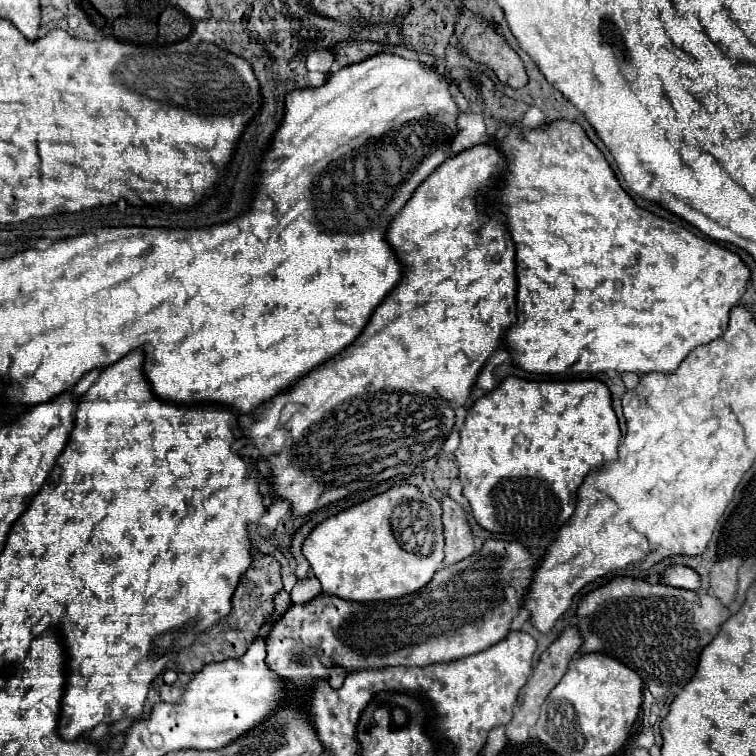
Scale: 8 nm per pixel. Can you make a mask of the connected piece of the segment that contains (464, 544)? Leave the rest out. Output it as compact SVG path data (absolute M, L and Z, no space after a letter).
M443 497L443 529L445 529L445 559L443 567L449 567L457 561L475 553L471 527L465 519L465 511L451 499Z

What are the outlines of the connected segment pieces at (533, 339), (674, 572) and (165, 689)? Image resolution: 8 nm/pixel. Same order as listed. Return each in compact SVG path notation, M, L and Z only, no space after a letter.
M553 121L539 129L519 129L513 131L499 141L499 149L509 159L509 171L503 179L503 185L495 189L495 197L499 209L507 215L507 225L513 235L517 247L517 323L507 331L505 345L515 351L515 361L531 373L577 373L577 372L606 372L617 373L651 373L675 371L681 361L699 345L707 345L721 337L729 325L731 307L745 295L747 283L751 279L749 267L741 261L741 257L709 239L697 237L683 225L671 221L672 214L662 206L649 202L641 197L640 205L631 197L619 181L603 153L589 141L583 133L581 125L569 121Z
M669 565L661 577L659 577L661 583L667 583L671 587L683 587L683 589L699 589L701 585L701 579L699 579L699 573L693 571L691 567L687 565Z
M163 685L163 687L161 687L161 701L177 703L177 701L183 697L183 693L185 693L183 687L177 687L177 685Z

